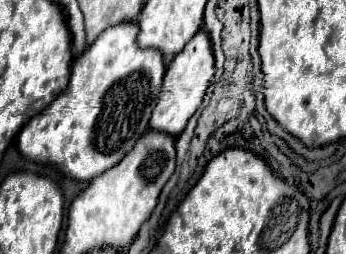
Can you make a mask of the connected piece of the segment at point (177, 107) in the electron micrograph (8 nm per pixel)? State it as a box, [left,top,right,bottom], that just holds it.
[150,29,216,137]

